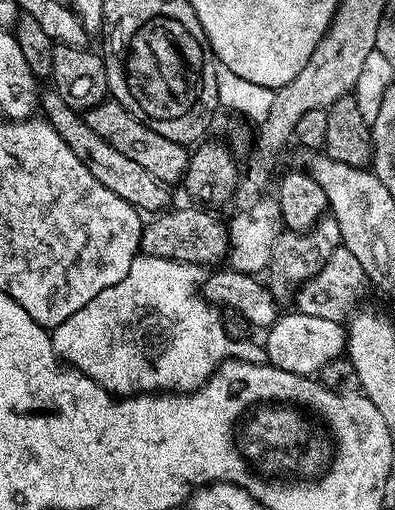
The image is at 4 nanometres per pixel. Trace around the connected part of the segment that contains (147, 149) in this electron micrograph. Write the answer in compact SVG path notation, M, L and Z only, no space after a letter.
M105 99L103 104L87 109L83 113L83 117L90 126L90 130L94 130L94 134L98 134L98 138L110 142L110 146L114 146L114 150L122 150L122 154L126 154L126 158L138 162L138 166L142 166L142 170L150 170L150 174L154 174L154 178L164 181L169 186L175 185L175 180L176 183L183 181L188 166L189 149L178 142L170 142L170 138L162 138L162 134L158 134L158 130L150 130L147 122L130 114L116 100Z

